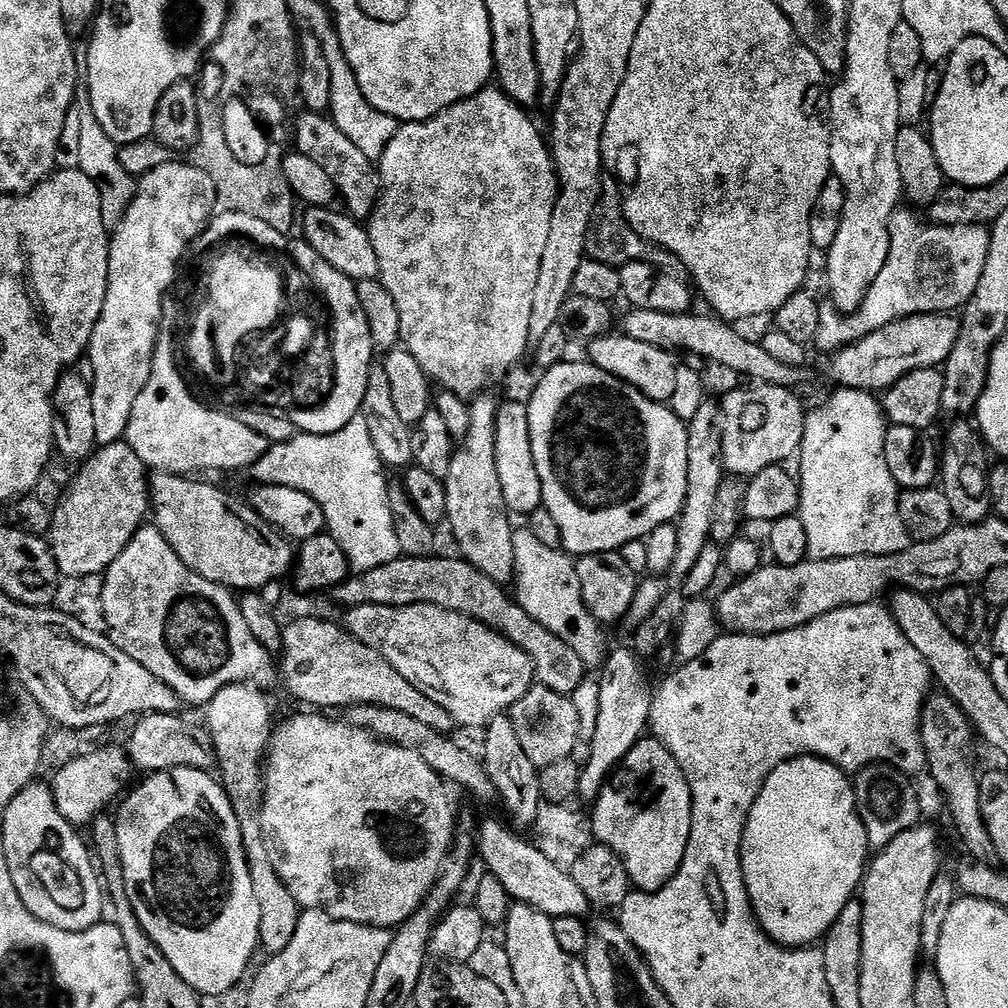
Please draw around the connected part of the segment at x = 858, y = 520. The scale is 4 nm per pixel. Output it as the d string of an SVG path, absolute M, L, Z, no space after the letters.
M836 388L833 396L825 402L821 408L816 408L804 417L804 437L800 443L798 461L800 460L800 472L798 471L798 483L800 485L800 507L798 517L806 530L806 546L808 556L814 560L833 560L834 558L846 558L847 556L885 556L886 554L898 554L910 546L910 537L906 526L902 522L900 513L901 489L894 482L894 474L890 474L890 466L886 466L884 457L884 443L889 425L881 401L873 393L854 390L853 388Z

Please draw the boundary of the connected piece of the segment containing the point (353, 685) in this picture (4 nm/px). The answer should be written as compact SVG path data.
M296 620L292 625L283 629L284 634L284 684L288 687L288 692L296 700L301 700L304 704L313 704L313 709L328 710L324 708L341 708L347 710L358 704L379 704L382 708L398 710L402 714L410 714L417 722L422 722L434 730L448 734L454 728L452 715L438 702L426 698L422 690L410 686L390 662L386 662L373 648L366 647L362 642L358 642L339 623L331 624L328 620Z

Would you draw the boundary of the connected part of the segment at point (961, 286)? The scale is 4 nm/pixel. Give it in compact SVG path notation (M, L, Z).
M897 210L890 218L890 254L862 306L851 314L841 314L831 306L821 307L815 347L825 348L825 353L831 354L907 316L920 312L955 313L978 290L978 278L982 278L982 266L986 266L989 229L983 224L924 225L914 213L904 211Z

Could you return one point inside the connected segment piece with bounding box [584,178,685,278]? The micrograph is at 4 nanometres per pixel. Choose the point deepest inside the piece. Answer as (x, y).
(610, 240)

